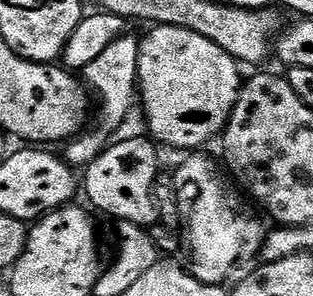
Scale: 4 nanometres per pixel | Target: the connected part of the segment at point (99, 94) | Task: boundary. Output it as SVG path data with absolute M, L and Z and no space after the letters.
M124 34L117 42L113 42L113 46L109 46L109 50L105 50L98 58L93 58L89 66L81 69L81 76L86 87L93 93L94 99L95 96L99 99L99 120L103 123L104 129L95 128L92 132L85 133L84 136L76 135L66 145L68 148L65 160L68 165L86 166L93 163L102 154L104 148L108 147L107 132L113 131L130 114L134 104L136 107L139 87L139 46L138 39L134 40L130 34Z

